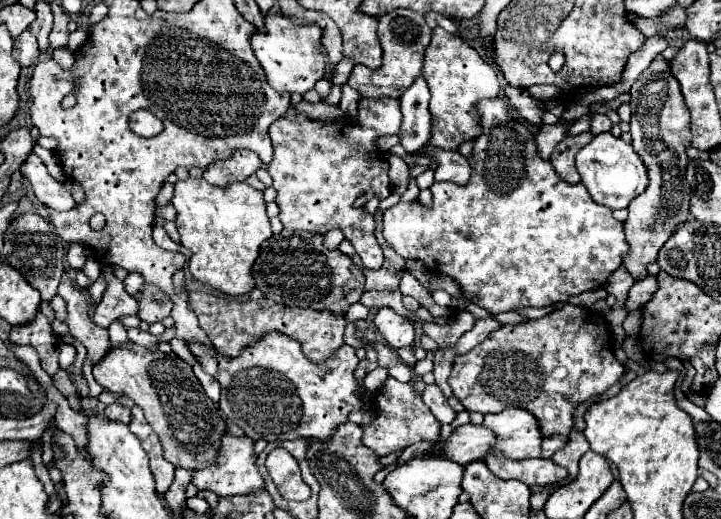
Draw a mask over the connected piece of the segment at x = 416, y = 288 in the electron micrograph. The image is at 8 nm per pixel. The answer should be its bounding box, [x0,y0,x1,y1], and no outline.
[400,271,450,317]

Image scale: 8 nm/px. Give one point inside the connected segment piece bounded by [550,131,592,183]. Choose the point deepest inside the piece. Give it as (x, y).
(562, 158)

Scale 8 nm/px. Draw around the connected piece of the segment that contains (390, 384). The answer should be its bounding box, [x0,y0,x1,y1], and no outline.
[362,377,442,457]

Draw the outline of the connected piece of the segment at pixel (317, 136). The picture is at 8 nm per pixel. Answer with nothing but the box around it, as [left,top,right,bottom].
[268,97,400,269]

